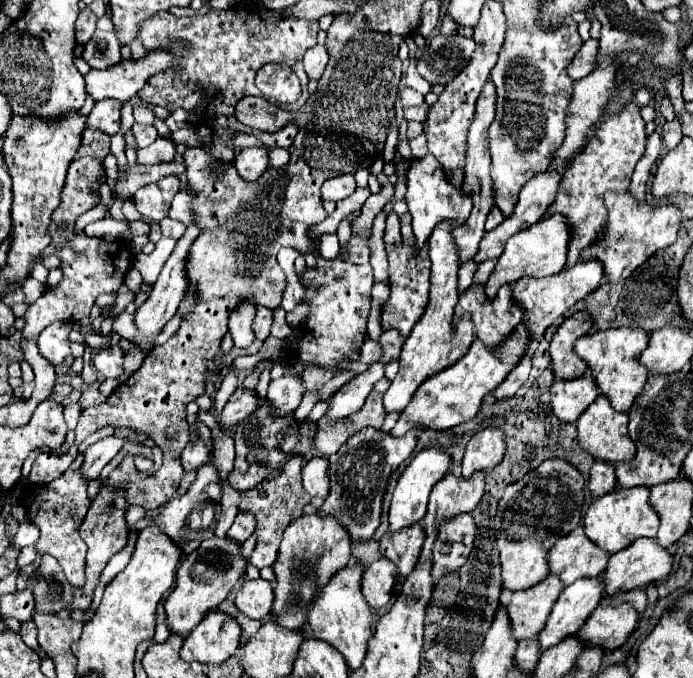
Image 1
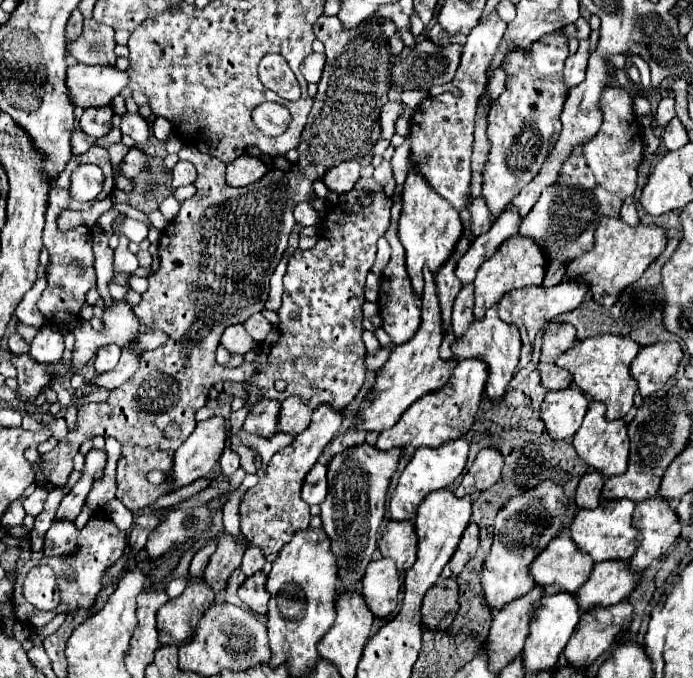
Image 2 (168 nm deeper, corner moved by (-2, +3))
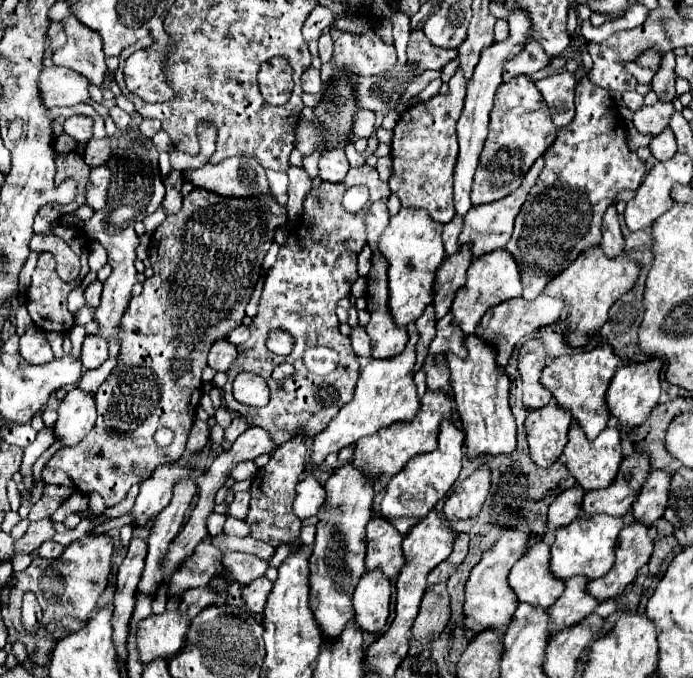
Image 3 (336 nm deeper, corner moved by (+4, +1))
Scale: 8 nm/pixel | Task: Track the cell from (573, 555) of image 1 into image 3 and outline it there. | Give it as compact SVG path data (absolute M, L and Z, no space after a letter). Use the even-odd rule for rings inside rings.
M544 540L530 546L530 550L514 564L508 582L520 602L542 608L550 608L566 588L566 582L550 570L550 544Z

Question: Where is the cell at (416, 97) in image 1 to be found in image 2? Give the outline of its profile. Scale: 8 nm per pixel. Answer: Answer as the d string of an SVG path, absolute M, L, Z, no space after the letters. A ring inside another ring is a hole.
M386 102L384 108L380 110L380 136L382 138L392 138L394 136L394 124L398 120L402 104L398 102Z

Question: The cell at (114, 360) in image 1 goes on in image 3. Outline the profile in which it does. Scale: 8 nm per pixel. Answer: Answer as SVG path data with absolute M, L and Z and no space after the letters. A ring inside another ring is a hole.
M86 336L82 346L82 364L86 370L100 368L108 358L108 346L98 336Z

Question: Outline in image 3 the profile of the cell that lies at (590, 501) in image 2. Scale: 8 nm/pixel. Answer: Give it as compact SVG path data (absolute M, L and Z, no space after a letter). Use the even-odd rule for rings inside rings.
M574 486L570 490L564 490L552 504L548 510L548 528L560 528L564 524L570 524L572 520L576 520L582 514L582 498L584 498L584 490L582 486Z

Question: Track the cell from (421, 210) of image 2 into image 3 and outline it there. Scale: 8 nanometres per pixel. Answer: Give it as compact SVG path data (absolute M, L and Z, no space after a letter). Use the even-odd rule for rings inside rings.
M402 206L396 216L390 218L388 228L380 238L380 252L388 262L388 282L390 282L390 312L398 326L414 322L422 310L434 298L434 278L436 270L446 258L442 242L442 222L430 218L422 208Z

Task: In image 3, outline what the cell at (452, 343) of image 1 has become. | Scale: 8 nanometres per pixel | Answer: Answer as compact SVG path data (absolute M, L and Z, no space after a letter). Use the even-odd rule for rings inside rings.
M410 322L406 328L410 330L410 340L408 340L404 352L400 352L398 356L392 356L392 358L374 358L362 368L360 380L358 380L356 392L354 392L354 402L348 402L338 412L338 418L334 418L330 422L330 426L326 426L326 430L322 430L322 434L318 434L314 438L310 464L318 466L324 462L324 458L330 452L340 452L344 446L358 442L362 436L370 436L376 430L386 428L394 422L410 422L418 414L422 402L416 392L412 368L416 364L416 340L420 336L418 336L418 328L414 322Z

